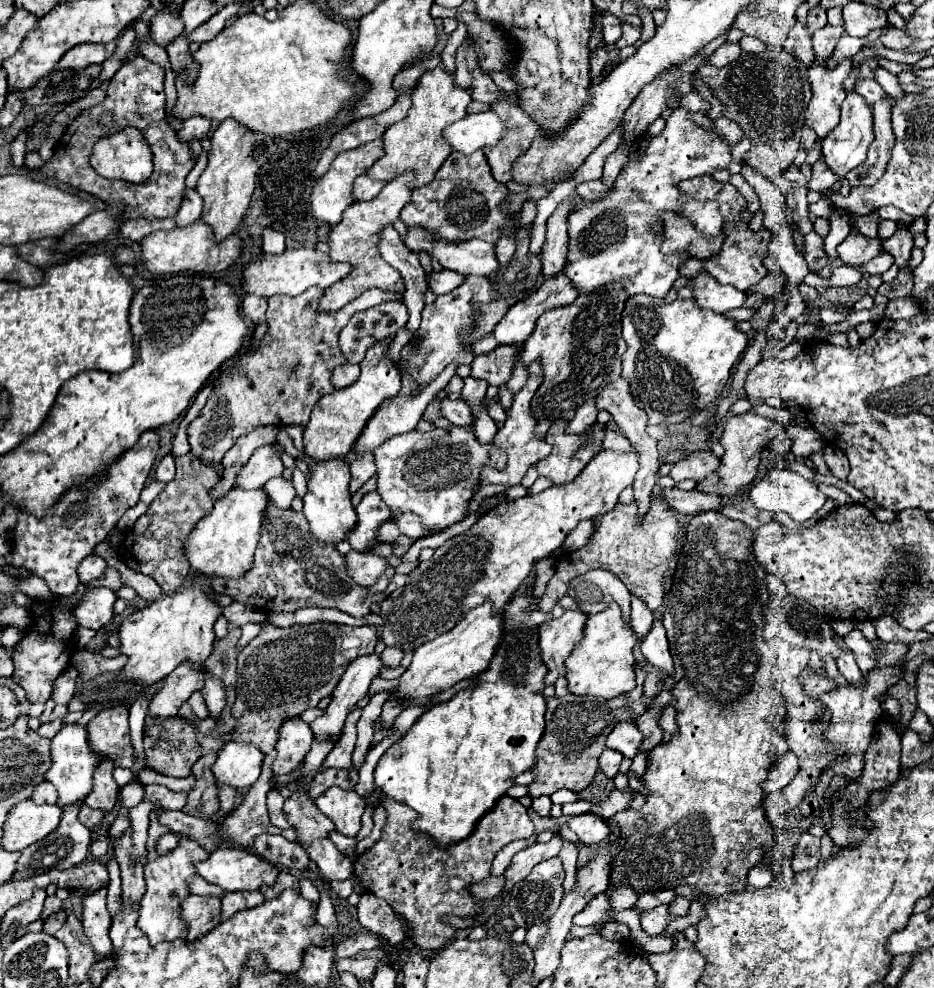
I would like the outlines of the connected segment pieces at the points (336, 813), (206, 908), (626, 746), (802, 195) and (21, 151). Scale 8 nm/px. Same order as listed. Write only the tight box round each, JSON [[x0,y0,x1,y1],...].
[[314,788,366,838],[180,894,220,940],[606,722,642,758],[784,164,812,234],[10,129,29,167]]

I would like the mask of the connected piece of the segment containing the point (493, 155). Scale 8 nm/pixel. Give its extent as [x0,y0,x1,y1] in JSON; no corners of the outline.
[484,96,538,184]

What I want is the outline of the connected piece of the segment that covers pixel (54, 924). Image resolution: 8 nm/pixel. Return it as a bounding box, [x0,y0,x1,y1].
[44,910,64,934]

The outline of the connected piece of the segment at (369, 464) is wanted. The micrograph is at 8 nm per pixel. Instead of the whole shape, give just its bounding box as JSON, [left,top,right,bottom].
[348,454,376,494]

